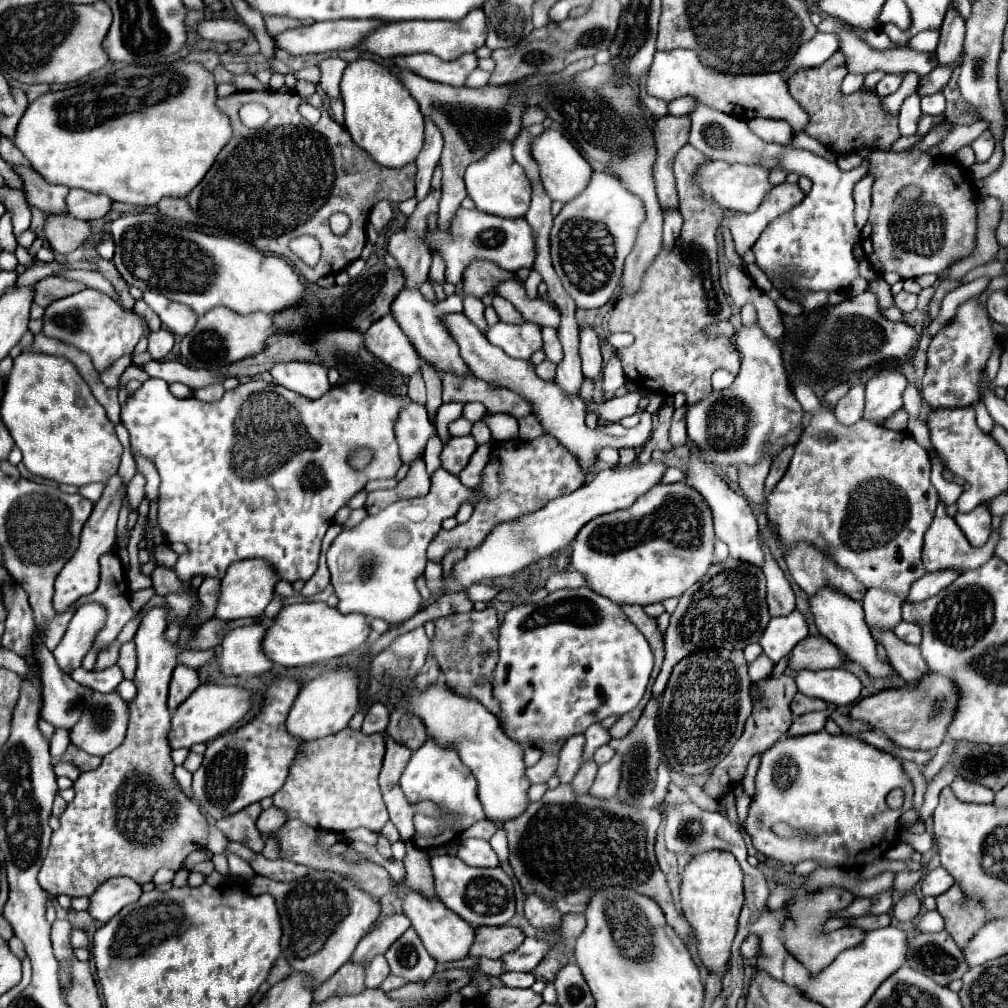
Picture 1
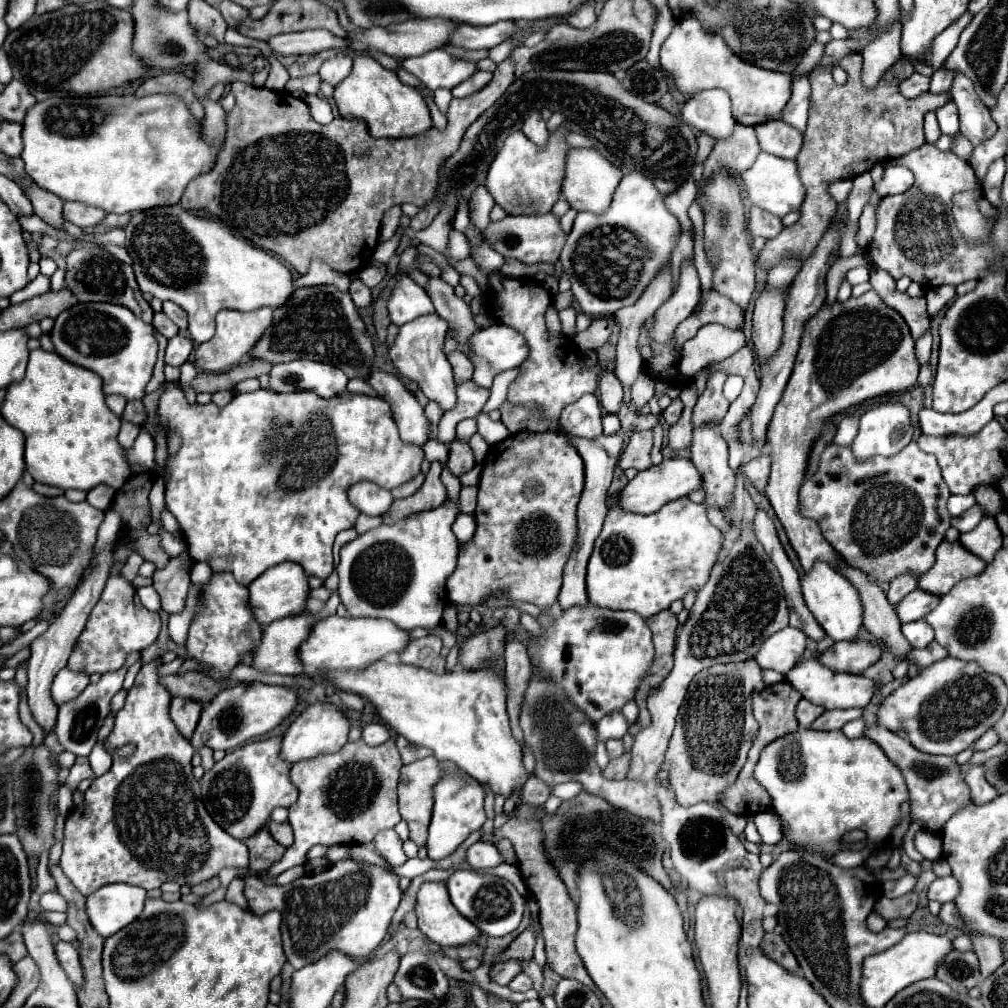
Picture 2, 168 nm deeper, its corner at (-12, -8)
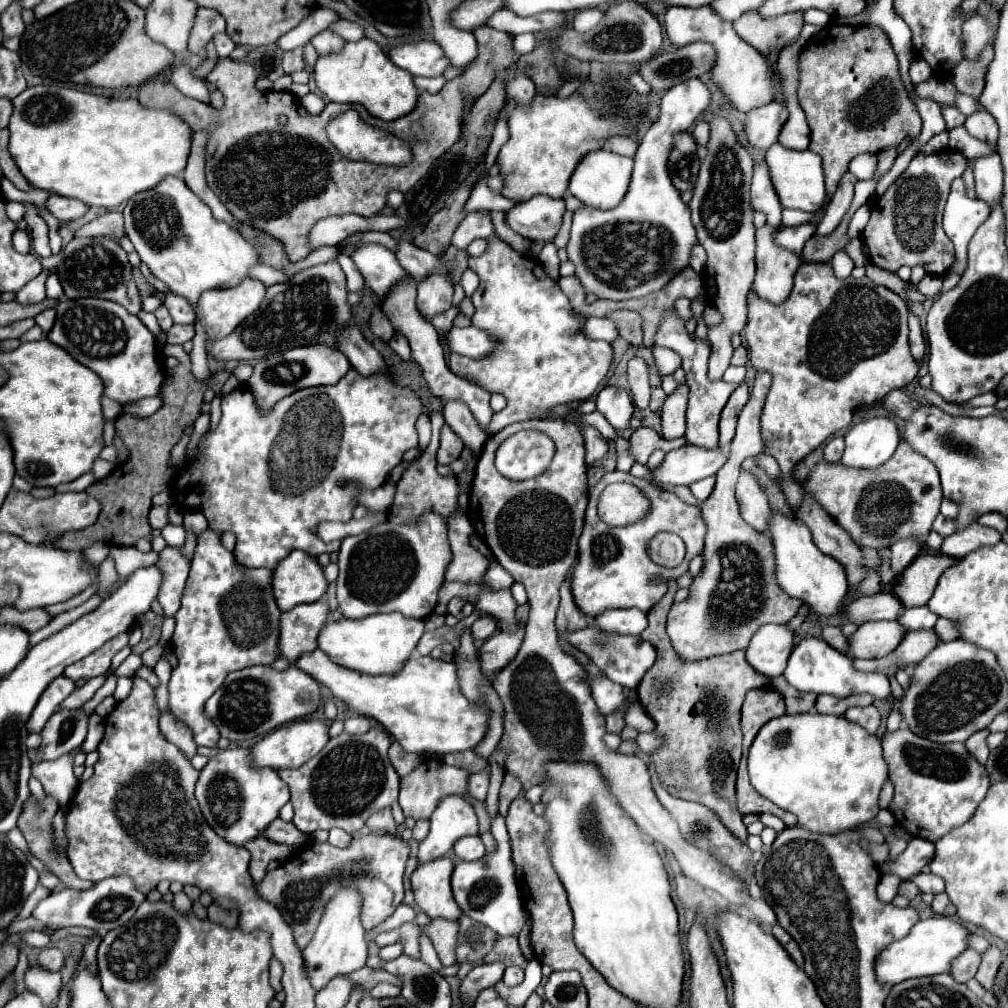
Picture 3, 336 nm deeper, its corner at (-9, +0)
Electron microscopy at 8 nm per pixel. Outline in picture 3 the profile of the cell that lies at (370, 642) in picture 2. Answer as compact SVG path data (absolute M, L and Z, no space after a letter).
M400 612L372 614L360 620L342 618L338 622L328 622L318 636L318 648L330 654L330 658L346 668L364 672L364 674L398 674L402 664L412 656L418 640L422 638L426 626L424 620L406 618Z

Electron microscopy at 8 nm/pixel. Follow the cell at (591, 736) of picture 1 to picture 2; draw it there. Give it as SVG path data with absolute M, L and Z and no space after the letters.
M613 712L597 722L597 740L607 742L611 738L623 738L627 734L629 724L625 722L621 712Z

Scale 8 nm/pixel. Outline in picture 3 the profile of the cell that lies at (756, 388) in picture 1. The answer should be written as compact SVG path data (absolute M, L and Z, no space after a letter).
M764 224L762 228L756 230L756 280L754 280L754 290L758 296L780 304L786 300L786 296L792 290L792 282L794 282L794 274L800 266L800 256L796 252L790 252L778 244L774 244L774 236L778 234L778 226L770 226Z

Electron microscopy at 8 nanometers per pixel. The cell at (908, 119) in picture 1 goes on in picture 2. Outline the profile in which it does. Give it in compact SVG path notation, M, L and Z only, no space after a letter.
M927 112L927 114L925 114L925 140L931 144L931 142L935 142L939 136L941 136L941 130L939 130L935 112Z

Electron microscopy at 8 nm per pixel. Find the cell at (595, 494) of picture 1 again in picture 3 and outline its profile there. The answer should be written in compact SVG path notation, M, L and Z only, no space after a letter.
M684 444L678 450L666 454L660 468L652 470L652 478L662 484L684 484L690 486L696 480L714 476L728 460L728 454L718 448L698 448Z

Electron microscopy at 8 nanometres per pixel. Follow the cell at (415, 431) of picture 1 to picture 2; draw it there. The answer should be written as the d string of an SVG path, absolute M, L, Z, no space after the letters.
M373 370L369 384L377 394L389 402L393 418L399 426L399 436L405 444L423 446L429 440L429 420L417 398L407 390L407 386L393 374Z

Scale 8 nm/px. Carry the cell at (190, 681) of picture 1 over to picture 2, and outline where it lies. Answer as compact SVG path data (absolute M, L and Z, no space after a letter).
M175 696L171 700L171 710L169 712L171 712L171 718L173 718L177 730L185 738L191 738L191 734L197 726L199 714L201 714L201 702L191 700L191 698L183 698L183 696Z

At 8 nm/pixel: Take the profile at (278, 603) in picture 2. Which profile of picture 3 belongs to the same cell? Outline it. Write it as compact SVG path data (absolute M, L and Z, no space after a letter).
M302 550L290 552L274 570L274 598L278 608L292 610L298 604L310 604L326 594L328 580L316 558Z

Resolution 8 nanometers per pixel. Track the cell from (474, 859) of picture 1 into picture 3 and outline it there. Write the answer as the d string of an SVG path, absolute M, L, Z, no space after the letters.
M478 834L466 836L454 844L454 854L458 860L480 860L484 856L484 852L486 852L486 848Z

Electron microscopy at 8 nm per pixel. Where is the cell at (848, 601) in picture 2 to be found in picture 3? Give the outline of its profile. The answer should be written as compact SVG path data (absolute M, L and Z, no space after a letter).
M770 510L768 538L774 548L776 580L780 588L792 598L800 598L802 602L810 604L812 610L822 616L832 616L840 612L844 606L846 592L848 592L846 572L842 564L838 564L838 560L818 550L818 546L812 542L812 536L806 524L794 516L786 516L778 510Z

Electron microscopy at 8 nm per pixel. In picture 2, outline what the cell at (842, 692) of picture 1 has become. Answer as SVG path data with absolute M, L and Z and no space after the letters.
M809 658L799 662L787 676L785 680L789 684L793 684L793 688L797 688L801 692L801 696L817 706L823 706L827 710L831 708L865 708L875 692L875 684L873 680L859 676L859 674L839 674L833 672L825 666L819 664L817 658Z

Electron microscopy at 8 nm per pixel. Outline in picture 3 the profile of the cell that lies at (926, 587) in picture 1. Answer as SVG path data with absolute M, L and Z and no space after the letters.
M882 592L876 596L862 596L858 600L852 600L842 608L842 614L848 620L854 620L858 624L868 620L896 620L902 612L900 600L892 592Z

